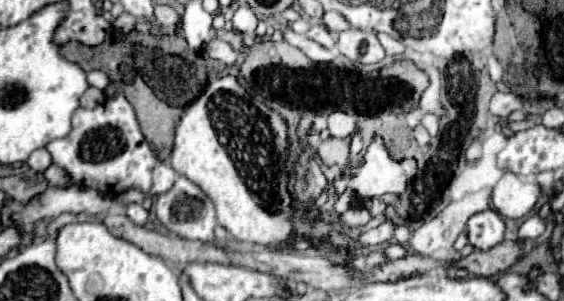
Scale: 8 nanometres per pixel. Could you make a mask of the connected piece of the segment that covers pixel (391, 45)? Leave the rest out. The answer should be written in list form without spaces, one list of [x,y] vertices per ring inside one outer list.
[[[380,34],[378,38],[380,38],[380,42],[382,42],[382,46],[384,46],[384,50],[386,50],[388,56],[400,56],[404,52],[404,46],[398,40],[390,38],[388,34]]]

